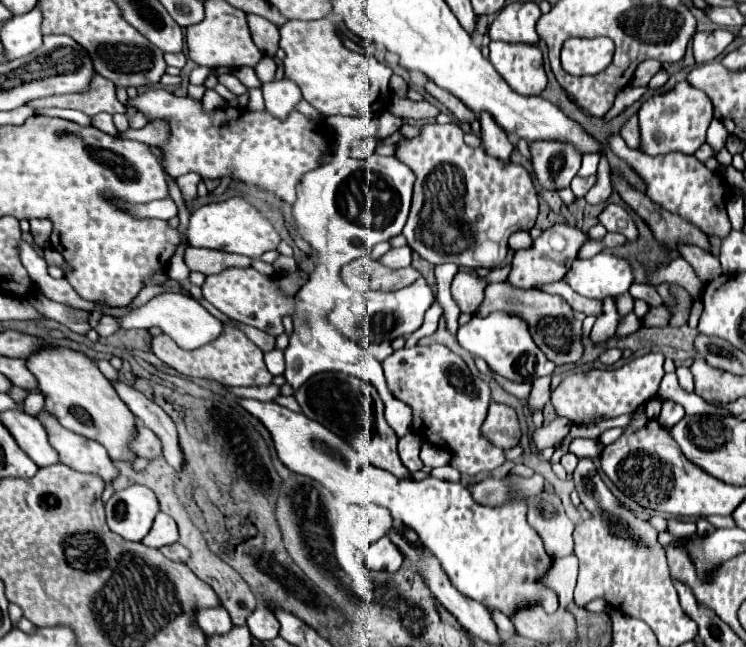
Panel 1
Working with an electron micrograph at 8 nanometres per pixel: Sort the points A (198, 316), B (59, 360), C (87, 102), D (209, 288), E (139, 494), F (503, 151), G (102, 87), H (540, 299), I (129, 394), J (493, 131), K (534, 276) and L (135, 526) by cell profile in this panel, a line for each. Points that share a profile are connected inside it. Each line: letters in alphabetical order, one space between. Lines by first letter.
A
B
C G
D
E L
F J
H
I
K

